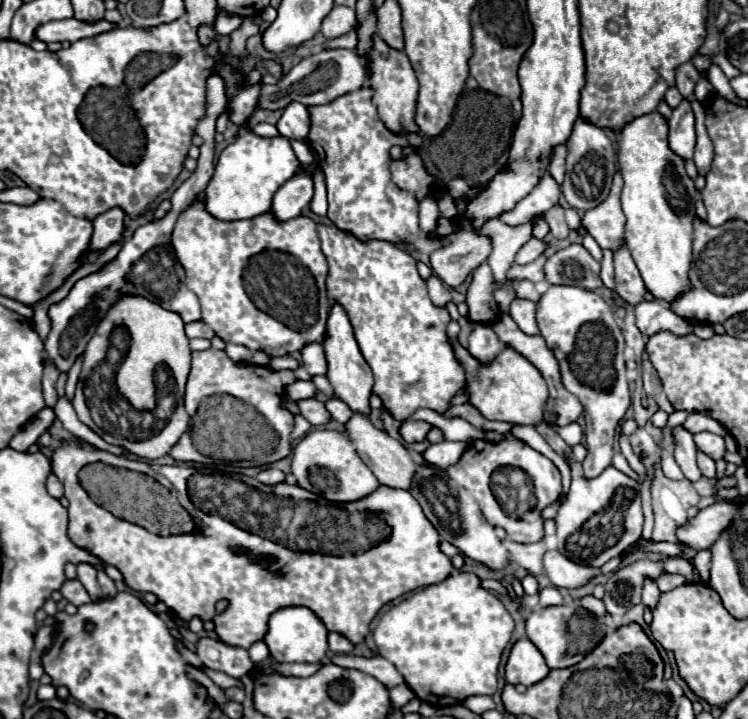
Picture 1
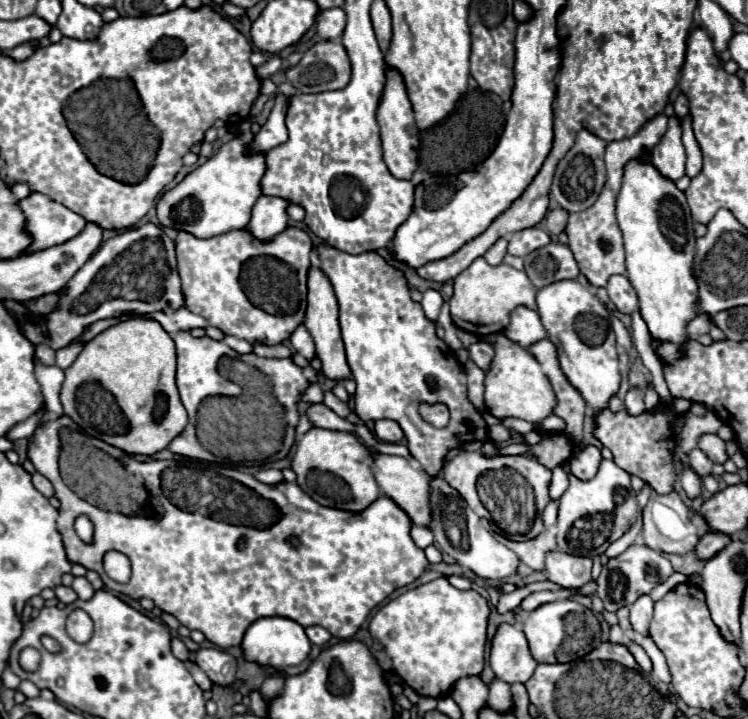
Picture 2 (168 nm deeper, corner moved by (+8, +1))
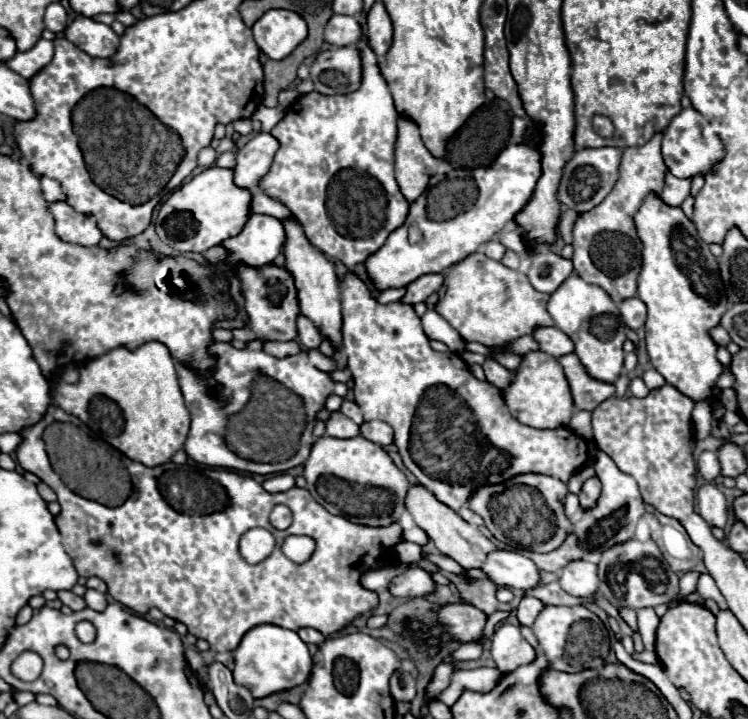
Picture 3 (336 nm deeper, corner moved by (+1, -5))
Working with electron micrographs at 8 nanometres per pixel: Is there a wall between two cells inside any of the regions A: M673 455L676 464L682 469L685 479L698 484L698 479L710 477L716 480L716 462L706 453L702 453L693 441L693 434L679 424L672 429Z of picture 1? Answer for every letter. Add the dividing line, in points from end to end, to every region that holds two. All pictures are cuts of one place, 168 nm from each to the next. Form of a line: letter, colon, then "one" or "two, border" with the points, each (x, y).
A: two, border (699, 450), (696, 453), (696, 464), (702, 478)

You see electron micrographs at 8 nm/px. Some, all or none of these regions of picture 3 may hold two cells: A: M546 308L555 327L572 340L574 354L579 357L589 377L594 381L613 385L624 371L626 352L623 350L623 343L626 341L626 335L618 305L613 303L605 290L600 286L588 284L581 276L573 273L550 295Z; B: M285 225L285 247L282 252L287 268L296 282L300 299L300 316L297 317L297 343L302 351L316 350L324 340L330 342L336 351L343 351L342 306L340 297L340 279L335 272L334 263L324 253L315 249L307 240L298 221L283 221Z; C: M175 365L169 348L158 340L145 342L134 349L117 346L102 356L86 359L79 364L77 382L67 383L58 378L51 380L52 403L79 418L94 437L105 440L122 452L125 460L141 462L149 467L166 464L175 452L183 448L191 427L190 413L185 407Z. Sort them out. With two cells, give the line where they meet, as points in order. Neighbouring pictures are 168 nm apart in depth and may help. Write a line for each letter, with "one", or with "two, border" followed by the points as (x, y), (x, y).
A: one
B: two, border (300, 315), (304, 315), (324, 339)
C: one

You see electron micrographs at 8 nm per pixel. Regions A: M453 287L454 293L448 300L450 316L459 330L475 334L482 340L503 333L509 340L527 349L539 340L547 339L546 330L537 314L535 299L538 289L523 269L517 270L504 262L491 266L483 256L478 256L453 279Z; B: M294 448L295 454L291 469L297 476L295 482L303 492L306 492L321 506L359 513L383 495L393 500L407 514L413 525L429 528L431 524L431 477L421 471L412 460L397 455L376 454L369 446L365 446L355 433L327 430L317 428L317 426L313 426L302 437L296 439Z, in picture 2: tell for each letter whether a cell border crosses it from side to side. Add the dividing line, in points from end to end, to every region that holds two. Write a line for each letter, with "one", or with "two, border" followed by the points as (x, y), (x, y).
A: two, border (536, 311), (529, 307), (518, 305), (510, 313), (509, 322), (502, 330), (503, 332)
B: two, border (376, 454), (373, 458), (371, 469), (373, 478), (382, 494)

